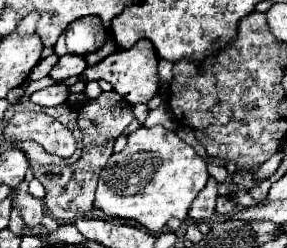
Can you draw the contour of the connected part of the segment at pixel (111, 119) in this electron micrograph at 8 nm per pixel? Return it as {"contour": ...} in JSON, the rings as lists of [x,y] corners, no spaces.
{"contour":[[[114,91],[102,93],[100,97],[96,97],[92,101],[86,101],[80,107],[78,127],[82,131],[82,141],[84,141],[80,159],[74,165],[46,169],[44,177],[40,175],[42,169],[36,171],[36,179],[40,179],[40,183],[46,189],[44,205],[54,219],[60,219],[64,223],[72,223],[74,219],[82,217],[94,205],[94,191],[96,191],[96,185],[98,185],[100,171],[106,165],[108,157],[112,155],[116,137],[124,133],[124,129],[132,123],[132,119],[134,119],[132,107],[126,101],[122,101],[122,97]]]}

